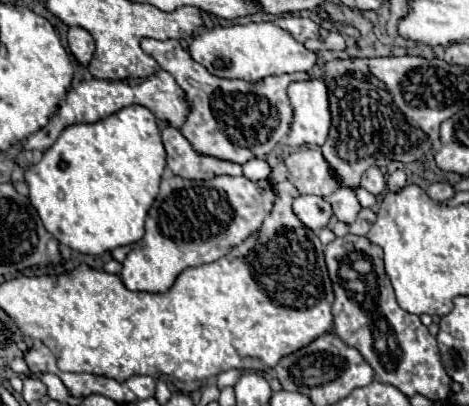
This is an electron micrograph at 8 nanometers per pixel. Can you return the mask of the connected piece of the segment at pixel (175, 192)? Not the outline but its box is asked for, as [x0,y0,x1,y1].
[121,176,275,294]

